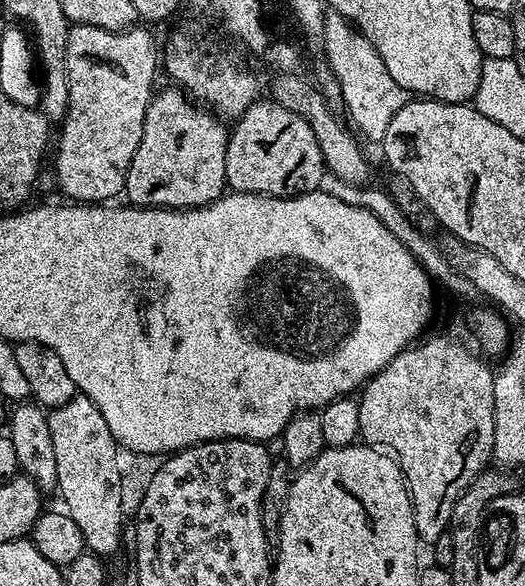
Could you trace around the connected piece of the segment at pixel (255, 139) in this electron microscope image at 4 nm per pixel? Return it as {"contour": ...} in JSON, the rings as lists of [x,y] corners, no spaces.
{"contour":[[[258,99],[253,105],[243,113],[241,117],[236,118],[235,124],[232,126],[229,134],[229,142],[227,143],[227,171],[225,172],[225,184],[234,193],[262,193],[265,197],[297,197],[300,193],[311,193],[319,190],[319,179],[323,179],[323,175],[327,172],[325,160],[323,159],[323,151],[319,149],[319,139],[315,135],[315,131],[311,129],[311,123],[307,123],[307,119],[303,119],[303,115],[295,115],[295,111],[287,111],[287,107],[283,107],[278,101],[272,99]]]}

